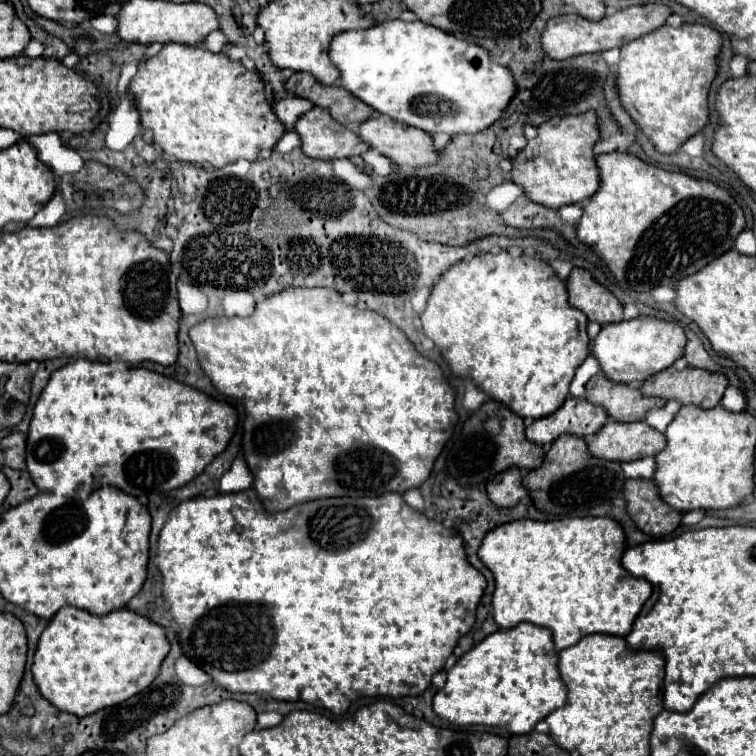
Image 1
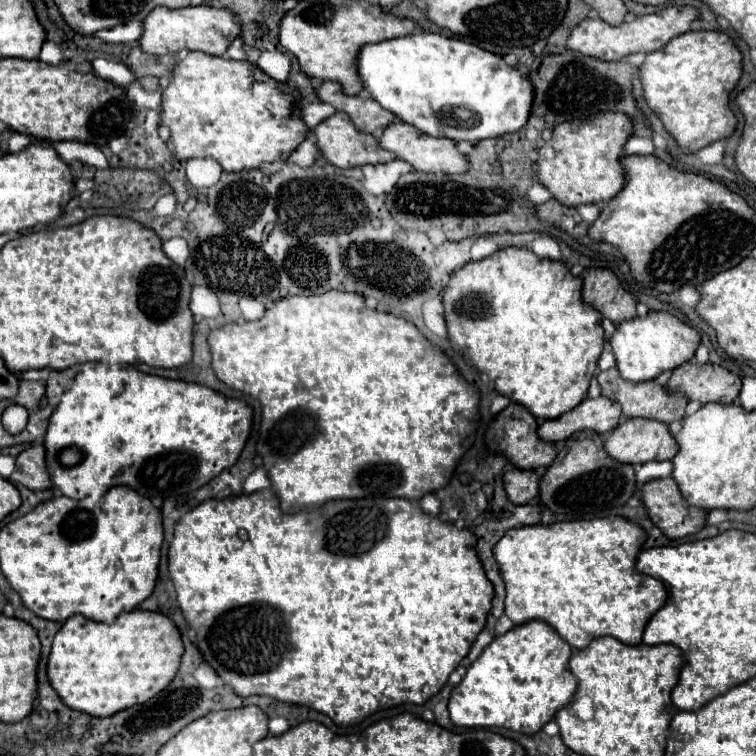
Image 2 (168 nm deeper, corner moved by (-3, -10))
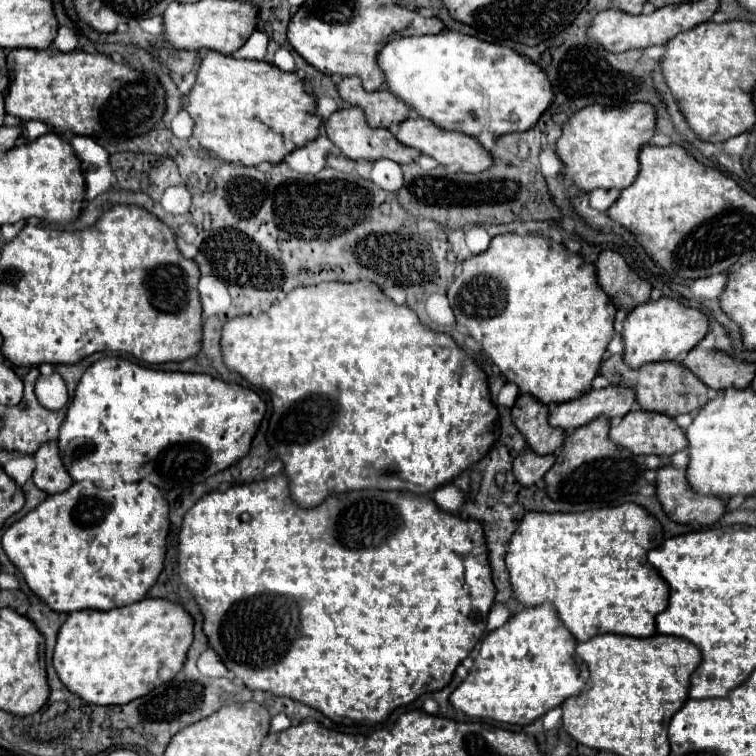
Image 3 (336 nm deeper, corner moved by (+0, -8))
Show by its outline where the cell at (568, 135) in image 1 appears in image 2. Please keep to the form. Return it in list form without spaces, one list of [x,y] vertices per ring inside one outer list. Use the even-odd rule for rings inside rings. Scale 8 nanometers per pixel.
[[[596,112],[582,120],[564,122],[554,128],[554,138],[540,148],[538,178],[562,204],[580,206],[608,202],[624,188],[626,172],[620,156],[632,132],[634,122],[624,112]]]

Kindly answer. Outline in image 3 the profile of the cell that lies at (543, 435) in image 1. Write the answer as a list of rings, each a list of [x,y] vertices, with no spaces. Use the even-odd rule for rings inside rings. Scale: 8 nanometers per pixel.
[[[607,386],[603,390],[591,390],[573,402],[563,402],[555,406],[549,414],[549,424],[553,428],[569,430],[591,422],[593,418],[607,416],[623,418],[635,406],[635,394],[625,386]]]

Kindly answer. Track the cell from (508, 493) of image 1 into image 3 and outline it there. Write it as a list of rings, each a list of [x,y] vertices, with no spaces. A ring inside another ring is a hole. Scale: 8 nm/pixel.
[[[527,450],[525,454],[517,456],[513,462],[513,476],[517,478],[517,482],[525,488],[525,486],[533,486],[539,480],[543,480],[545,472],[553,466],[555,458],[553,456],[537,456],[531,450]]]

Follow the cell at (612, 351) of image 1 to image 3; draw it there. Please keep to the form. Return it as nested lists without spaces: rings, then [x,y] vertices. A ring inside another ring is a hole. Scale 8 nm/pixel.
[[[659,298],[657,302],[645,302],[633,308],[623,322],[623,332],[621,332],[623,346],[625,346],[623,360],[633,370],[649,362],[677,360],[681,354],[687,354],[689,350],[693,350],[703,340],[707,330],[709,330],[709,324],[703,312],[681,306],[673,298]]]

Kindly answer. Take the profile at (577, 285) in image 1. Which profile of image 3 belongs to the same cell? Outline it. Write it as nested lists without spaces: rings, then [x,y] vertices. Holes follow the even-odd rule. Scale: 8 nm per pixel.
[[[611,250],[601,252],[595,262],[595,268],[599,286],[609,296],[617,310],[625,308],[629,312],[635,306],[649,300],[651,294],[649,282],[641,280],[617,252]]]

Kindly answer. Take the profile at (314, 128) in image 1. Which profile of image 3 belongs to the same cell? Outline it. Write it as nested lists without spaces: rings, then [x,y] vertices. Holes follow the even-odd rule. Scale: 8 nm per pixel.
[[[355,106],[333,112],[331,118],[325,122],[325,132],[327,132],[327,138],[341,150],[341,154],[345,158],[351,158],[351,160],[371,160],[373,162],[373,160],[389,158],[389,160],[395,160],[397,164],[407,164],[407,162],[413,162],[421,154],[409,146],[399,144],[389,130],[369,128],[363,112]]]

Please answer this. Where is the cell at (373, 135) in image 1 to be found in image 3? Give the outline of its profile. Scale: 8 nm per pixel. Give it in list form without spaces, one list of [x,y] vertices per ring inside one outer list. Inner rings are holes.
[[[407,118],[405,122],[399,124],[395,138],[401,144],[419,150],[421,154],[435,158],[441,166],[459,166],[459,170],[467,172],[467,174],[477,174],[477,172],[483,172],[491,166],[489,152],[483,150],[475,138],[461,134],[461,132],[447,132],[443,128],[437,128],[433,122],[429,122],[425,118]]]

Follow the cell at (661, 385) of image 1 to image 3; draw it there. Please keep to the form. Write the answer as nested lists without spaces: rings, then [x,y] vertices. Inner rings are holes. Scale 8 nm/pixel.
[[[695,346],[681,362],[687,370],[697,374],[705,386],[713,390],[725,390],[725,388],[749,388],[751,380],[755,378],[755,366],[737,362],[731,356],[715,350],[703,350],[701,346]]]

